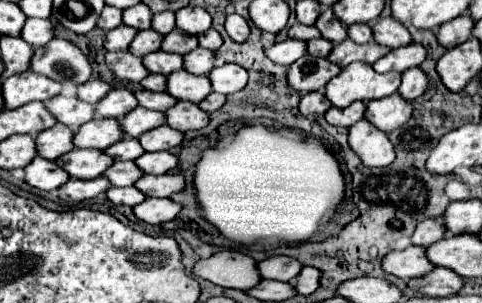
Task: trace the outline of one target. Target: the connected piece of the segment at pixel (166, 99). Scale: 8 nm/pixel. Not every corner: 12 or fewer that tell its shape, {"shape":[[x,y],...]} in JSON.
{"shape":[[138,90],[140,106],[164,110],[178,102],[168,92]]}

